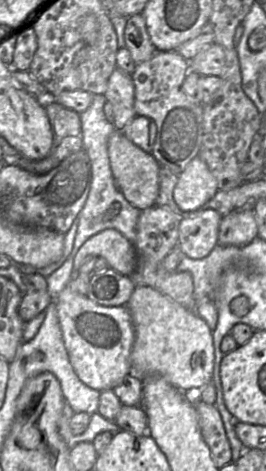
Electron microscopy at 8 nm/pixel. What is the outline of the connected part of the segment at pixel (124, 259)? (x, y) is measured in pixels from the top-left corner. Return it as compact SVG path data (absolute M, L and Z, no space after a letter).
M113 229L104 230L88 239L77 252L73 263L73 277L87 257L104 258L110 269L130 276L137 264L134 244Z

